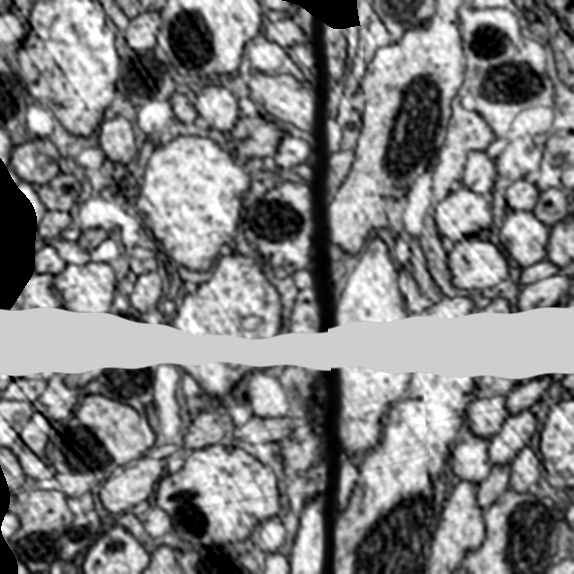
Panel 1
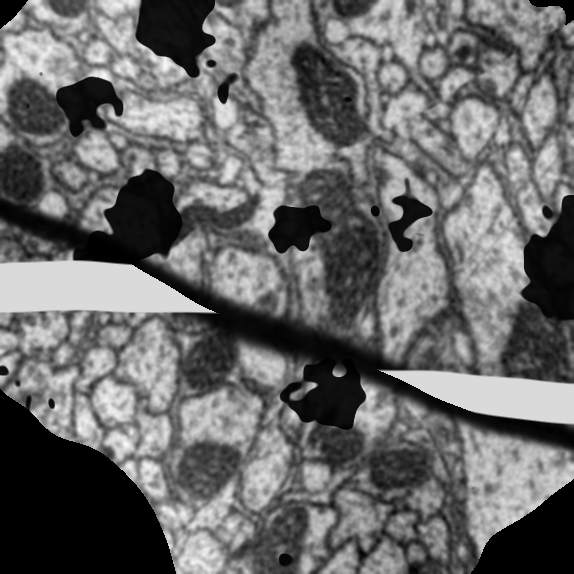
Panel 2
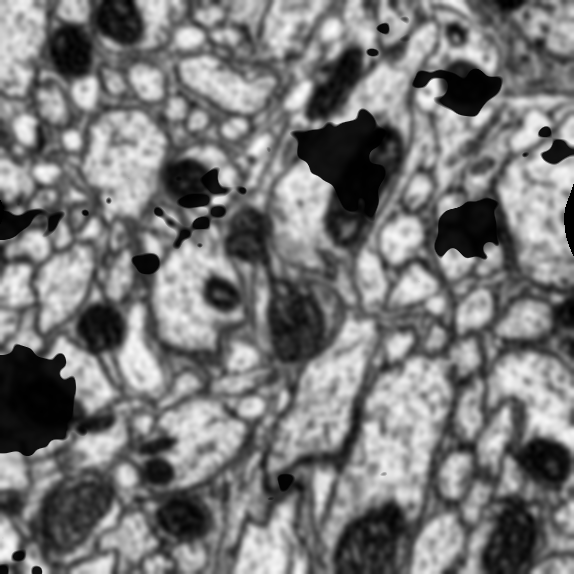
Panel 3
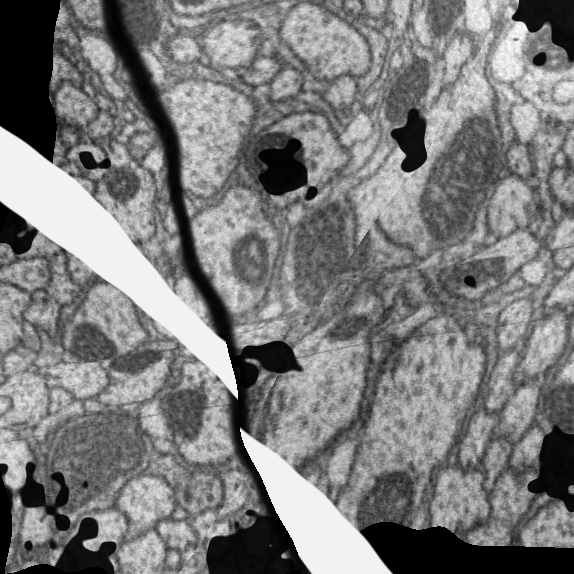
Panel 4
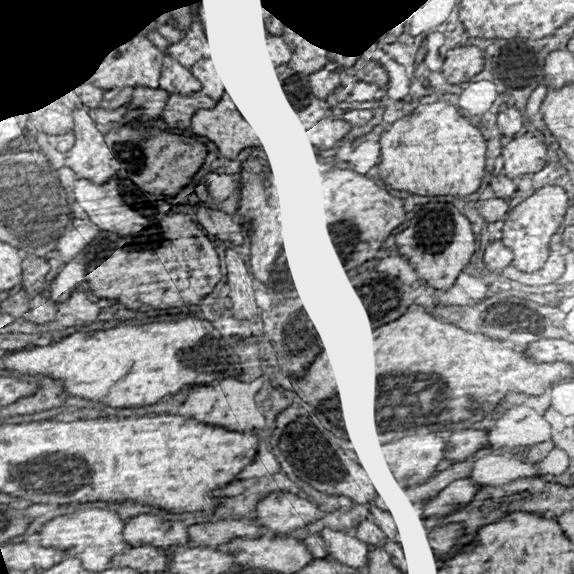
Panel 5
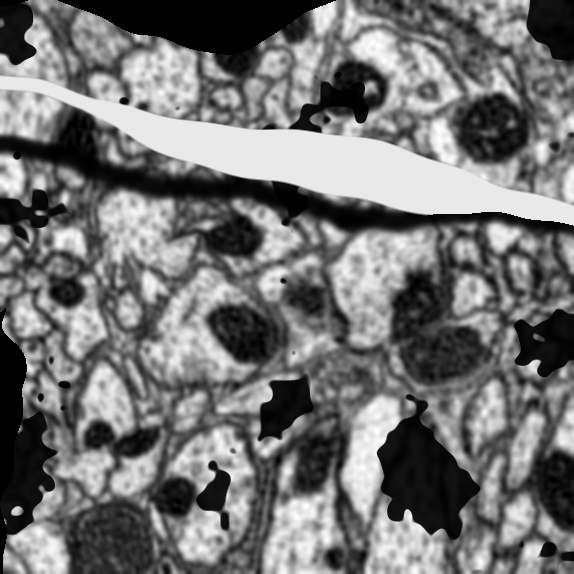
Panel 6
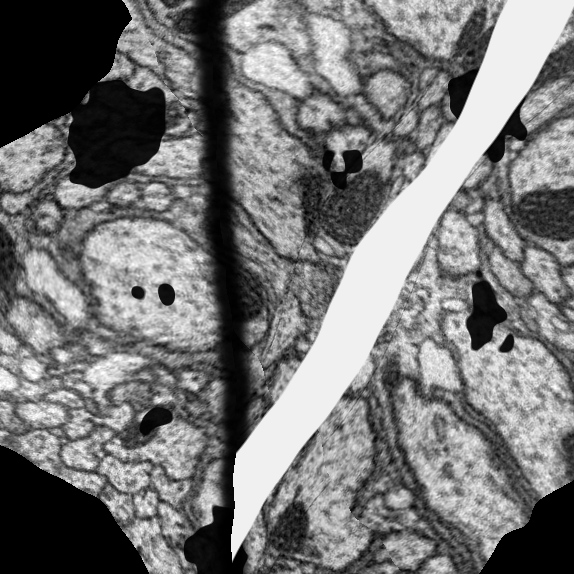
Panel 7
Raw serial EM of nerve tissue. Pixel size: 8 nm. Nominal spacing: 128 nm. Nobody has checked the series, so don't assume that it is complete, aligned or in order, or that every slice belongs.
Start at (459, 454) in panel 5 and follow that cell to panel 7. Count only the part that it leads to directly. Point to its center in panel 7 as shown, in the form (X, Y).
(318, 114)

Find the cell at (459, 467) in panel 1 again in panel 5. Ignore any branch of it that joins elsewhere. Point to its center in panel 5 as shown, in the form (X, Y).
(144, 530)

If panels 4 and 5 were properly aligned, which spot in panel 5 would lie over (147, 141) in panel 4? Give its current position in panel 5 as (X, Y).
(379, 76)

